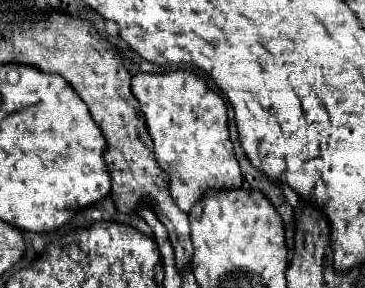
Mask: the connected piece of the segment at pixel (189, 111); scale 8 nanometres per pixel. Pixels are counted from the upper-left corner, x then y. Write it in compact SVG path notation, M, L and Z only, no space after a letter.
M192 71L138 73L132 77L132 93L140 103L146 129L154 141L154 157L170 177L174 203L190 213L192 205L206 189L228 189L242 185L242 173L228 135L228 115L224 99L208 89L206 81Z

